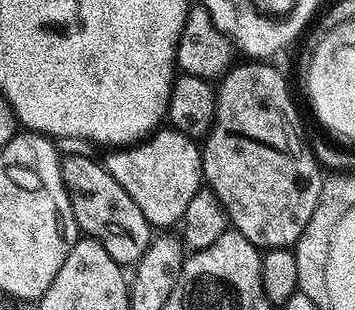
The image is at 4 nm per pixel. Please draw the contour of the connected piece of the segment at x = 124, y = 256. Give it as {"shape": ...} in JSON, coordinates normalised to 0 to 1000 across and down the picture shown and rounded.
{"shape":[[[242,500],[172,503],[175,581],[203,661],[208,706],[220,716],[223,748],[234,761],[282,777],[304,816],[315,816],[315,842],[346,855],[377,855],[420,800],[428,774],[423,719],[394,687],[383,648],[338,610],[338,584],[299,552],[285,523],[251,513]]]}

